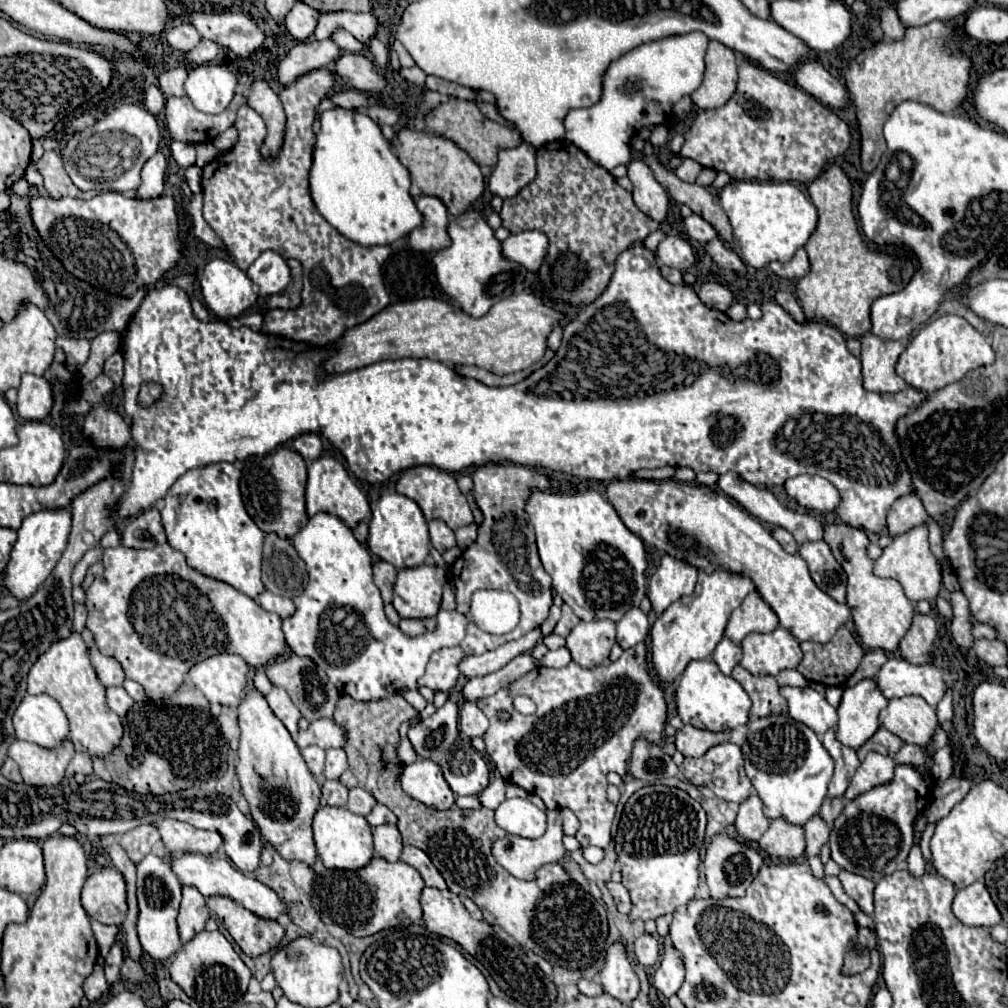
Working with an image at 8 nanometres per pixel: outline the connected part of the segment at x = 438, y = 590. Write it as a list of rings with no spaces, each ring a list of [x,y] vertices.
[[[422,564],[398,572],[394,584],[394,608],[400,618],[432,618],[440,610],[446,574],[434,564]]]

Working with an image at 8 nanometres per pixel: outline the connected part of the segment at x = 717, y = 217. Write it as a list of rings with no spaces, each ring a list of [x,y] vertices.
[[[646,144],[644,148],[644,158],[648,162],[648,166],[654,170],[656,180],[670,192],[670,196],[678,202],[678,204],[686,204],[694,214],[702,216],[706,222],[712,224],[712,228],[716,230],[716,234],[724,240],[724,242],[732,242],[732,228],[728,224],[728,218],[724,214],[724,210],[720,208],[720,204],[714,200],[712,192],[704,186],[698,184],[688,184],[682,182],[680,178],[674,176],[672,170],[664,168],[654,156],[652,156],[654,148],[652,144]]]

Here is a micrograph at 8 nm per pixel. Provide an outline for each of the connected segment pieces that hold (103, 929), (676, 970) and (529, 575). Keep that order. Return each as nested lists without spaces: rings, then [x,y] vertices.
[[[92,920],[92,930],[94,930],[94,936],[96,936],[96,940],[98,940],[100,954],[106,956],[106,954],[110,952],[110,948],[114,946],[114,942],[116,942],[118,926],[106,926],[106,924],[100,924],[100,922]]]
[[[666,938],[664,942],[664,958],[658,966],[658,970],[654,972],[654,988],[658,992],[662,992],[666,998],[674,996],[680,986],[684,982],[684,964],[682,958],[678,954],[678,950],[670,944],[670,938]]]
[[[486,464],[474,472],[474,498],[480,510],[484,512],[484,522],[478,528],[478,540],[462,552],[462,556],[450,566],[450,580],[456,588],[458,612],[470,612],[470,598],[476,590],[504,590],[512,592],[520,602],[520,624],[502,636],[488,634],[480,630],[474,622],[466,628],[466,638],[462,640],[462,650],[466,654],[484,654],[502,646],[504,642],[516,640],[526,632],[538,628],[548,616],[552,606],[552,586],[550,576],[542,568],[538,558],[534,530],[528,526],[526,504],[532,496],[532,490],[564,490],[564,494],[576,494],[574,486],[556,488],[550,484],[548,476],[520,464]]]

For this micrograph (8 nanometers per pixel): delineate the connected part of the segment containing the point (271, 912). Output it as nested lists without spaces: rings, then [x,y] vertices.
[[[172,854],[166,860],[170,862],[172,870],[176,872],[176,876],[180,878],[182,884],[198,888],[200,894],[206,896],[206,898],[208,896],[226,896],[226,898],[232,898],[238,904],[242,904],[246,910],[254,912],[256,916],[260,916],[264,920],[278,920],[280,914],[288,914],[286,902],[270,886],[262,884],[260,880],[256,880],[252,876],[244,876],[228,860],[220,860],[220,858],[204,856],[204,854]]]

